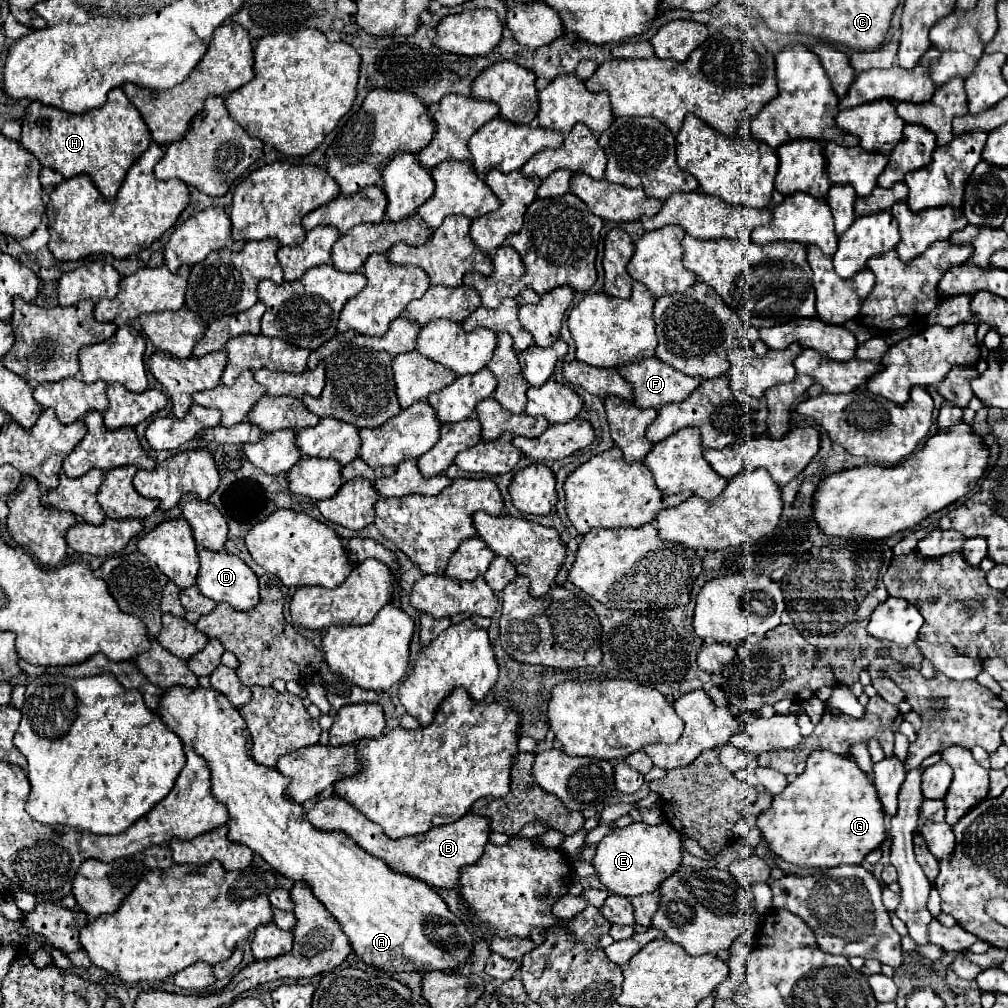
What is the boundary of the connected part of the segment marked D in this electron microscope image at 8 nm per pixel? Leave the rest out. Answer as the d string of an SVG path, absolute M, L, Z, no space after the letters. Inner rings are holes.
M200 549L198 561L200 561L200 573L198 573L196 587L200 589L202 595L210 597L216 603L228 603L230 607L234 607L238 611L248 611L260 601L258 577L240 557L230 555L230 553L216 553L216 551L208 551L208 549Z

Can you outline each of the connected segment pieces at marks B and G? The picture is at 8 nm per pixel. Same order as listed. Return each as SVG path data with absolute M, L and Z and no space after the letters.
M330 795L324 797L322 801L318 801L310 811L308 811L308 819L312 825L320 827L322 831L344 831L348 837L352 837L362 849L368 849L368 853L372 853L378 859L384 859L388 867L406 873L410 877L422 879L424 883L432 885L432 887L440 887L440 889L456 889L458 887L458 875L460 869L464 865L472 865L476 863L482 853L484 853L484 845L488 843L488 835L490 835L490 821L482 815L474 815L474 813L466 813L464 817L460 817L460 821L454 821L450 825L440 825L440 827L432 827L428 833L420 835L420 837L404 837L404 839L390 839L386 837L376 823L368 821L368 817L364 817L354 805L350 805L348 801L344 801L342 797Z
M830 751L810 753L804 773L774 797L772 807L758 817L758 827L762 829L762 837L768 841L768 849L776 857L796 865L810 865L814 869L828 869L840 863L860 865L866 855L878 849L888 835L884 825L884 811L874 783L852 757L842 757Z

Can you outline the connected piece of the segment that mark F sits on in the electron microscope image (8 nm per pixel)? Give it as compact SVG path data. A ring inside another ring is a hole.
M658 357L618 367L618 373L632 383L634 403L654 409L688 399L702 381L702 377L690 377L672 369Z

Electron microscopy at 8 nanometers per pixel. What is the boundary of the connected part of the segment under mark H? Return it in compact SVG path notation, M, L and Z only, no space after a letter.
M112 89L102 107L82 115L72 115L58 107L40 107L38 101L32 101L22 117L20 145L28 149L42 167L62 173L64 179L86 173L96 189L108 199L116 197L128 169L150 143L152 139L146 123L122 89Z

